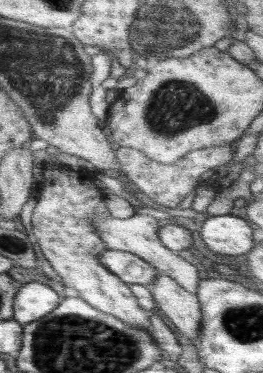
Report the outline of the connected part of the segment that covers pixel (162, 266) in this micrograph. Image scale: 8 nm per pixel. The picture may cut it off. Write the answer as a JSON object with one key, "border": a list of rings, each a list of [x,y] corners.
{"border":[[[133,215],[129,219],[115,219],[115,217],[105,217],[105,219],[97,219],[94,221],[94,228],[97,235],[103,240],[106,249],[115,249],[133,253],[137,257],[149,262],[159,273],[168,275],[181,285],[182,289],[196,295],[197,287],[201,283],[199,279],[199,271],[197,267],[193,267],[191,263],[187,263],[177,253],[167,249],[159,239],[157,224],[159,220],[149,215]]]}

